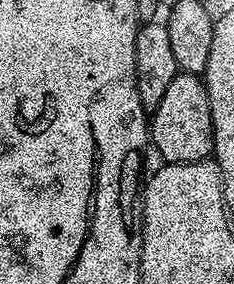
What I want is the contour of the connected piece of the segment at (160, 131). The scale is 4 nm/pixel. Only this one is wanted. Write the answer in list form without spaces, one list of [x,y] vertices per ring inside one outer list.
[[[177,72],[170,80],[158,108],[150,114],[150,142],[165,163],[203,162],[213,157],[212,113],[201,75]]]

